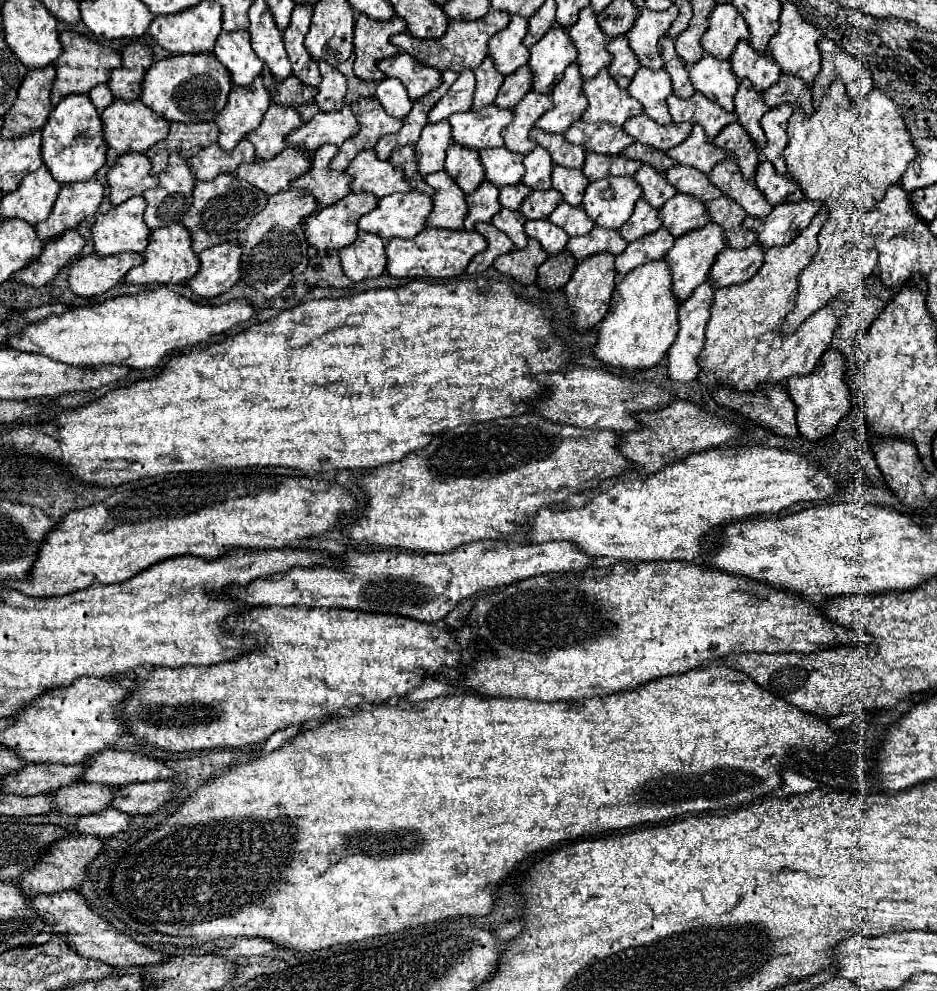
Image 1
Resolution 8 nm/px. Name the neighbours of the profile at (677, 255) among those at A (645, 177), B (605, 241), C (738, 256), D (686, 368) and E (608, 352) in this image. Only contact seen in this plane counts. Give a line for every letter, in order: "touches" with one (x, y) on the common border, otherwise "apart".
A: apart
B: apart
C: touches (715, 258)
D: touches (694, 289)
E: touches (671, 279)

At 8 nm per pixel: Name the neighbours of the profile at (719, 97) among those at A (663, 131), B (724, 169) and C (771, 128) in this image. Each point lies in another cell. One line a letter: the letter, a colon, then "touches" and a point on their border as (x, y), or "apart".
A: apart
B: apart
C: apart

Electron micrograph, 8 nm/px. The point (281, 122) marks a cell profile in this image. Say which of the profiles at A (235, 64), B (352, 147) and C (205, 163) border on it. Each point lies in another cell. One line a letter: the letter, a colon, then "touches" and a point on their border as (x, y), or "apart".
A: apart
B: apart
C: touches (253, 146)

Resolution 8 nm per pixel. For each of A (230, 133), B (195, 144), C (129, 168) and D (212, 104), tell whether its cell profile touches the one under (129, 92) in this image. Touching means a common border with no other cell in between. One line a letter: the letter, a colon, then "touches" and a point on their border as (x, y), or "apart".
A: apart
B: apart
C: apart
D: touches (143, 79)

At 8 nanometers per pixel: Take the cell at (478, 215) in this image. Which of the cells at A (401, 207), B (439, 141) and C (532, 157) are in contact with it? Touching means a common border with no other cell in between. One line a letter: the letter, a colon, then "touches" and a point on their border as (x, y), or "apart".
A: apart
B: apart
C: apart

